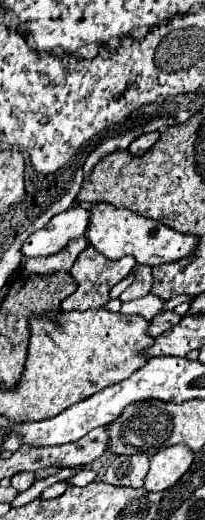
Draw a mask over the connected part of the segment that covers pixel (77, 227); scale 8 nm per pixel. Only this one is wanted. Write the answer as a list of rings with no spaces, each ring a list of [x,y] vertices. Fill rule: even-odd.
[[[70,207],[54,215],[44,229],[32,233],[24,241],[20,251],[24,257],[54,255],[56,251],[62,251],[66,247],[68,239],[84,237],[86,227],[88,227],[88,209]]]

